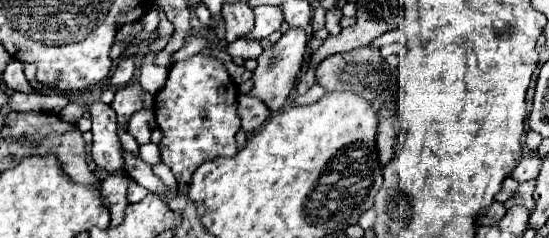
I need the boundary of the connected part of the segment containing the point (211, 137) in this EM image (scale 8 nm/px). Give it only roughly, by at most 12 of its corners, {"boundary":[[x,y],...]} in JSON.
{"boundary":[[219,58],[169,68],[161,160],[189,184],[237,154],[237,86]]}

